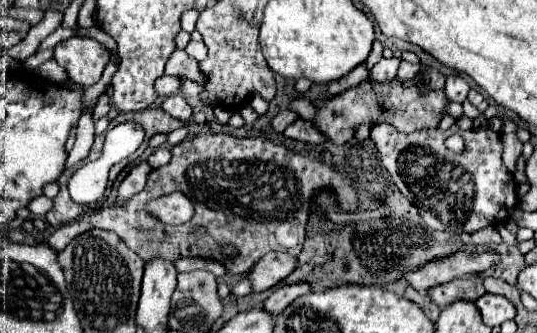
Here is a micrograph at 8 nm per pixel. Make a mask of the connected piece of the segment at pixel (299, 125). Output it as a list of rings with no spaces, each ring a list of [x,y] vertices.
[[[297,119],[293,121],[285,131],[283,131],[285,137],[289,139],[297,139],[297,141],[303,141],[303,143],[311,143],[311,145],[321,145],[325,143],[325,135],[321,135],[315,125],[311,121],[305,121],[305,119]]]

